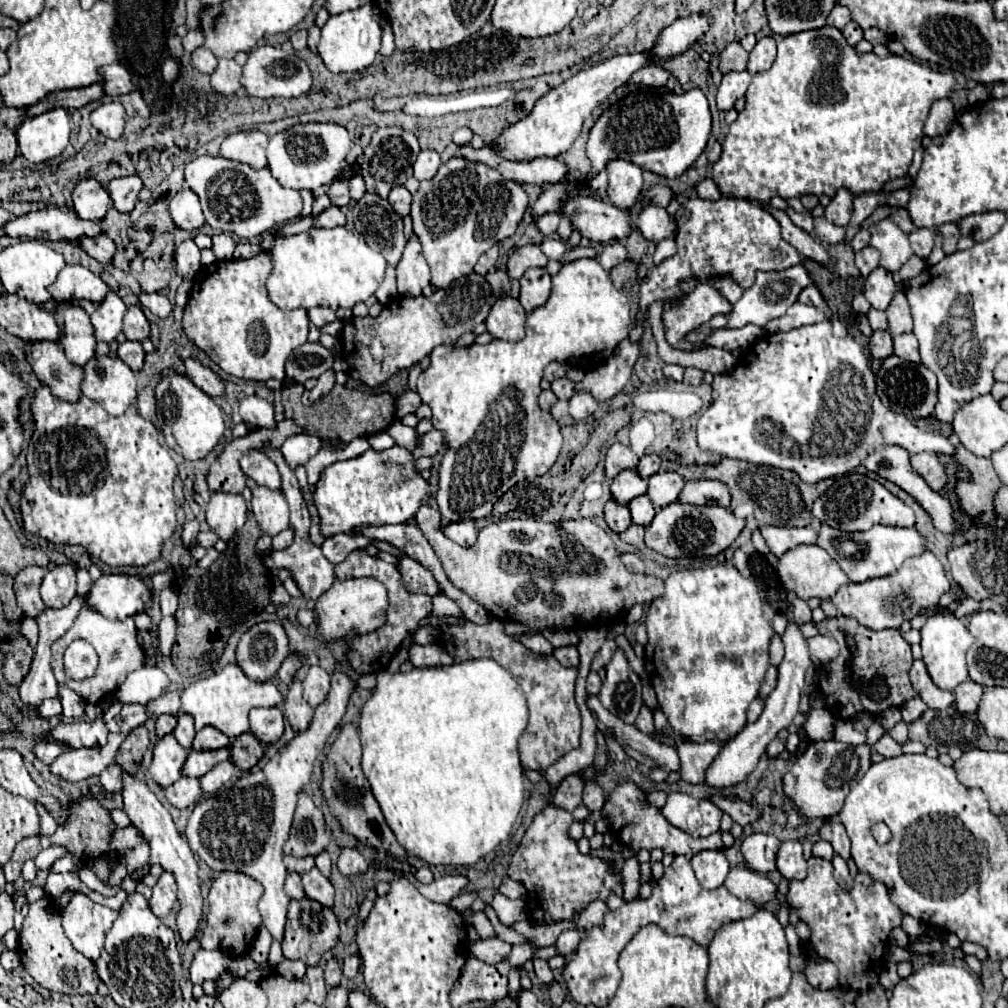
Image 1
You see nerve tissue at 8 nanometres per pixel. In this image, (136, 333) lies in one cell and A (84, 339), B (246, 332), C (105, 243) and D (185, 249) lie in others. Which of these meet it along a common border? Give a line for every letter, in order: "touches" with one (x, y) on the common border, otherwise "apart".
A: apart
B: apart
C: apart
D: apart

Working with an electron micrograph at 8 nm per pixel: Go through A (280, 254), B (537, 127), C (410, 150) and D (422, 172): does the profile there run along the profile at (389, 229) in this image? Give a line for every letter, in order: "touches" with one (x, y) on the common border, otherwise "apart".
A: touches (372, 248)
B: apart
C: touches (376, 195)
D: apart

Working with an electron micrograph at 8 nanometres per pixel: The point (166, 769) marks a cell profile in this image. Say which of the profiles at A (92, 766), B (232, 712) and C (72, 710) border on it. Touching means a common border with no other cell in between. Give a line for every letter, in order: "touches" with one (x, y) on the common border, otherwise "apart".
A: apart
B: apart
C: apart

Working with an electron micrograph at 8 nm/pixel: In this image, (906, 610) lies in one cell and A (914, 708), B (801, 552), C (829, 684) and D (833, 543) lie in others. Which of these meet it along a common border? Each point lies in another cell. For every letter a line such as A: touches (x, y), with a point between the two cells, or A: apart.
A: apart
B: touches (838, 588)
C: touches (864, 625)
D: touches (889, 573)

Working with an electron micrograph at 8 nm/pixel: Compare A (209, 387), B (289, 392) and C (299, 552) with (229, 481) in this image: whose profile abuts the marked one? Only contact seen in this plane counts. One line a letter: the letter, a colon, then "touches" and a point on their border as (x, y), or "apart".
A: apart
B: touches (295, 423)
C: touches (270, 445)

